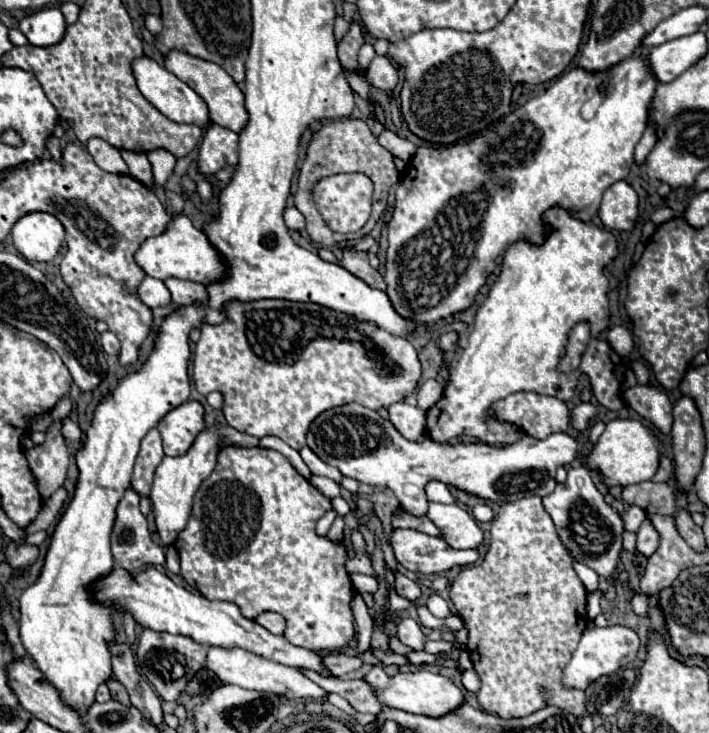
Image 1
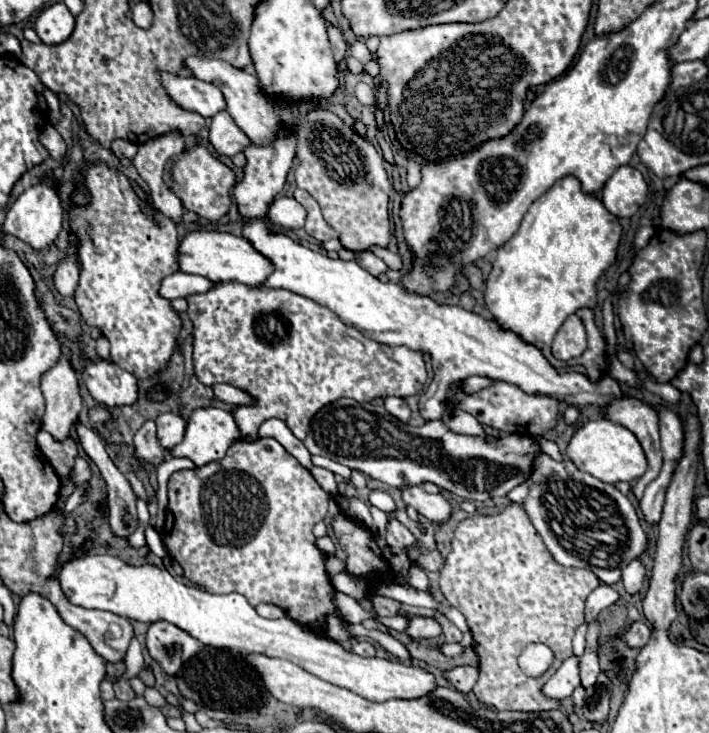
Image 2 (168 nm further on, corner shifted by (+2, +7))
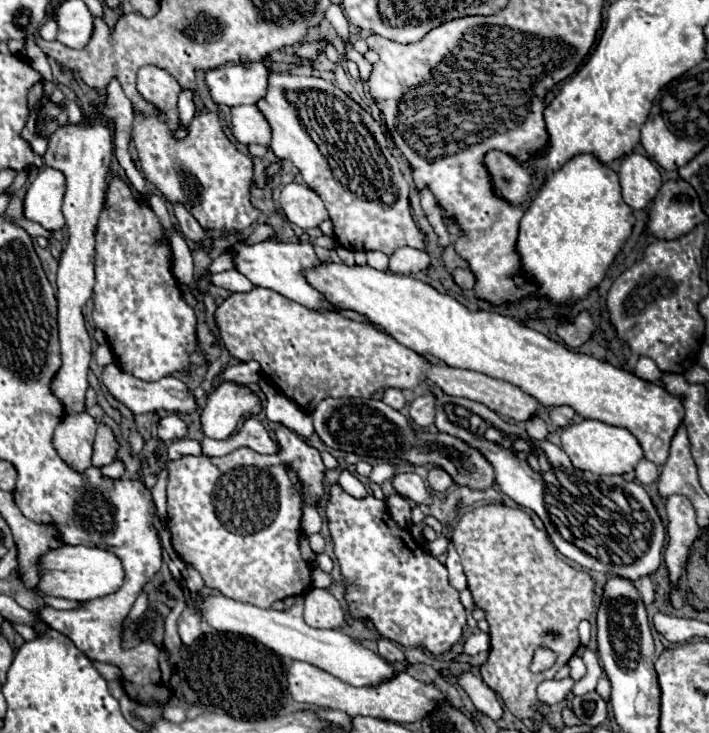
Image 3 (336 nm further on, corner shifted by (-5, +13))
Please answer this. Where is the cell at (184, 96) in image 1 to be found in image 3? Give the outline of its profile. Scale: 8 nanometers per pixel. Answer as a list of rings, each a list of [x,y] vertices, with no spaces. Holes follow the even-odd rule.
[[[248,61],[238,65],[224,65],[206,73],[210,95],[218,105],[258,103],[268,89],[272,67],[266,61]]]

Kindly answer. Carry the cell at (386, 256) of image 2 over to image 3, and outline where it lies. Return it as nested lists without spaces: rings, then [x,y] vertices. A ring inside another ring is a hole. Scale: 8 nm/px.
[[[412,247],[398,249],[389,257],[389,270],[402,275],[414,275],[430,267],[430,255]]]

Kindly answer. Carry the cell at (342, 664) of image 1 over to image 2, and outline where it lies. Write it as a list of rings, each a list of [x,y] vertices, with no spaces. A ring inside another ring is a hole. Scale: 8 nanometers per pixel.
[[[359,641],[359,643],[351,645],[347,651],[349,653],[357,653],[361,657],[373,657],[375,655],[375,649],[373,649],[373,645],[369,641]]]

